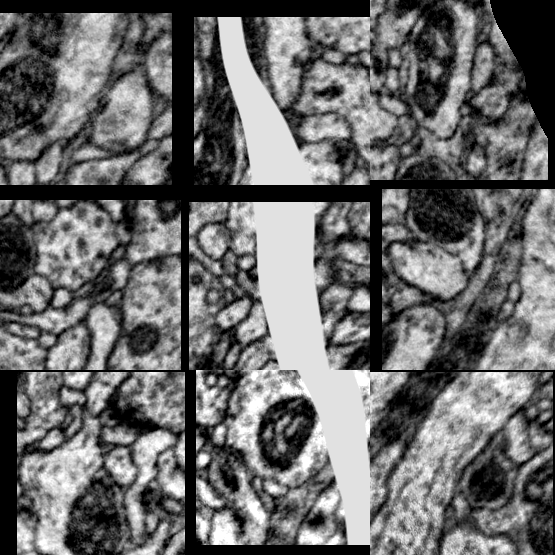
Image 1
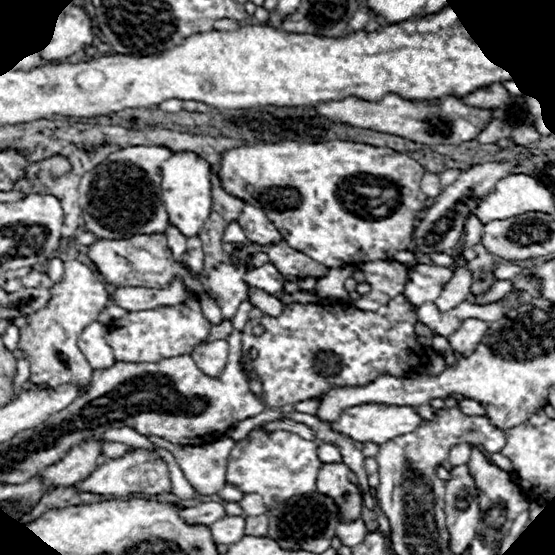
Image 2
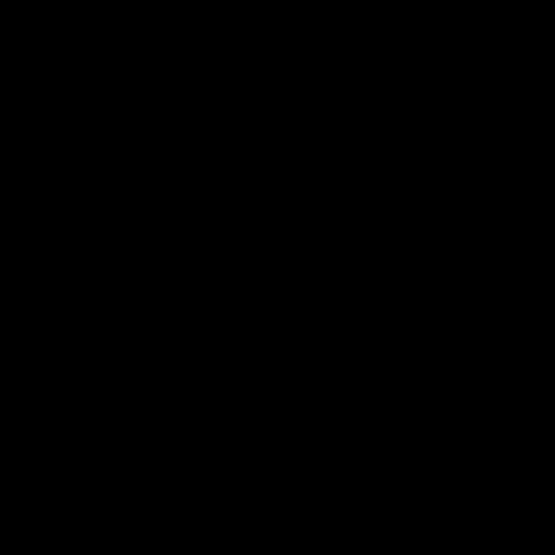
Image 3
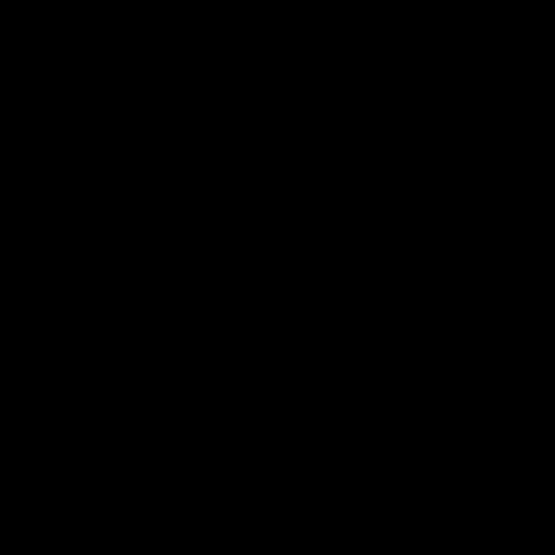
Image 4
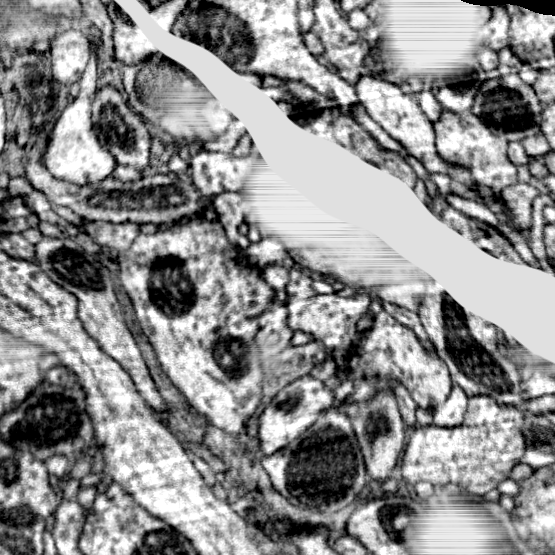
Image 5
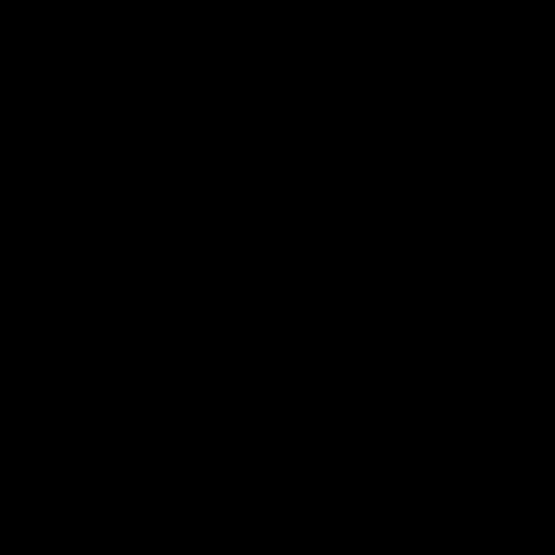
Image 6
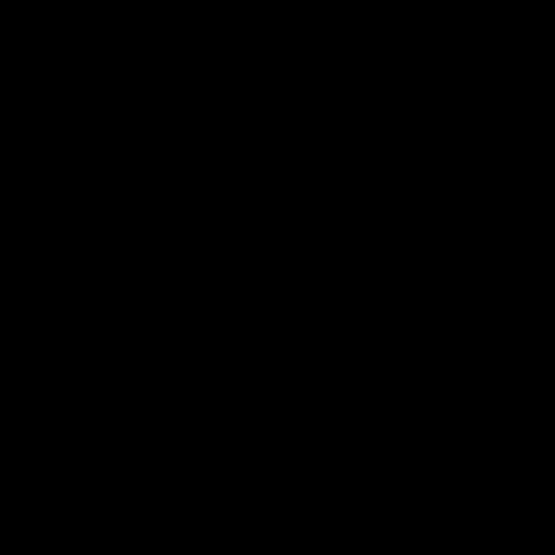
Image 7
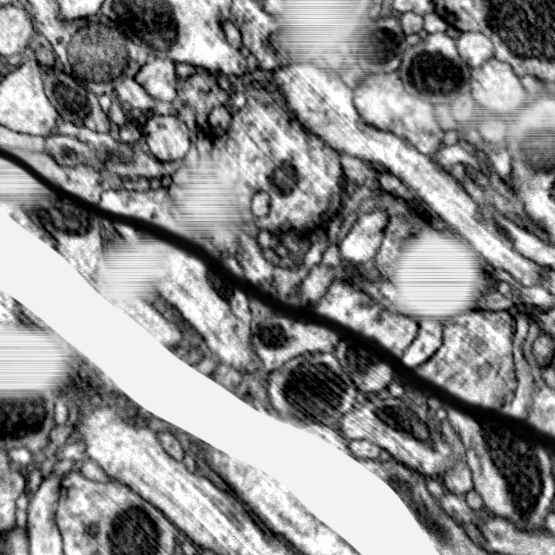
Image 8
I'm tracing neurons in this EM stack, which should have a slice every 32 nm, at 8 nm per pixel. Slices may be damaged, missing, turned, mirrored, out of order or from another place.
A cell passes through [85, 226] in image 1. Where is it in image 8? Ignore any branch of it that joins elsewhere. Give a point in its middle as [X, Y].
[380, 99]

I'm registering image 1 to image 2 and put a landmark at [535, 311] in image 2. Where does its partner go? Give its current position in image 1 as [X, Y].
[113, 536]

